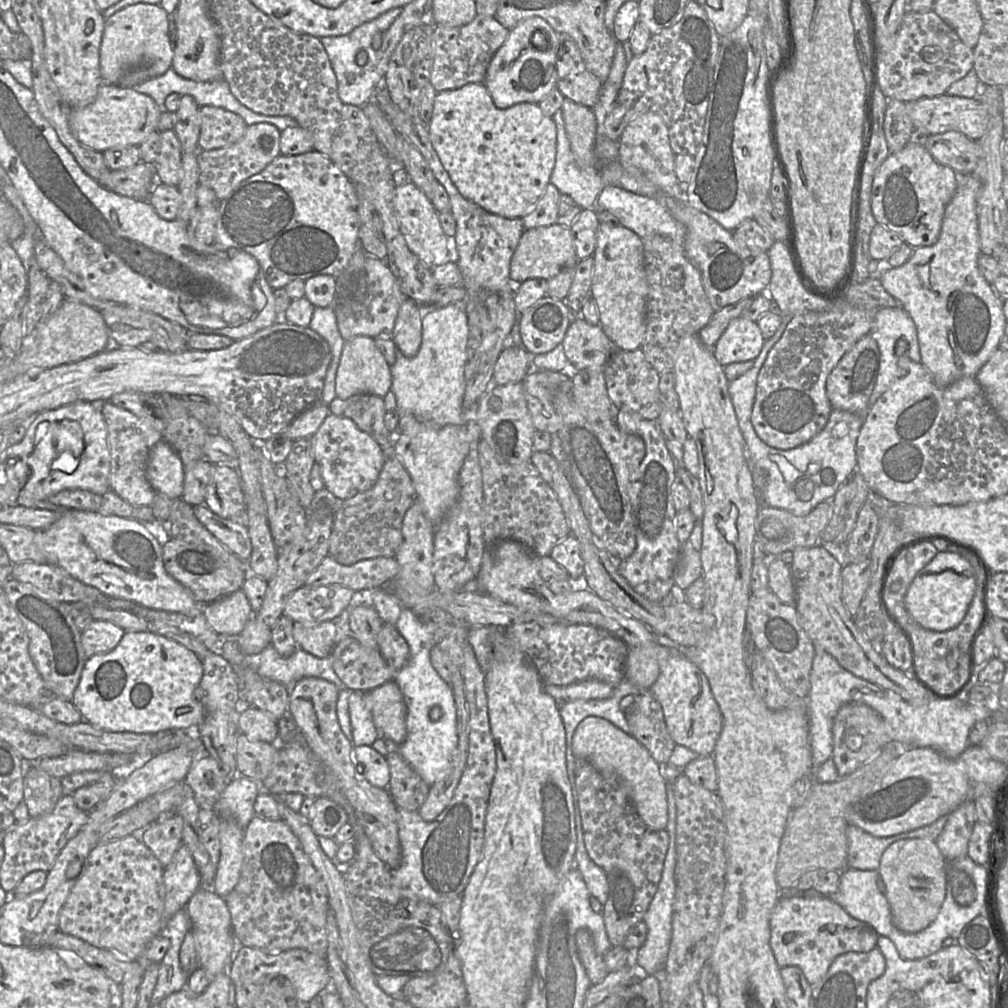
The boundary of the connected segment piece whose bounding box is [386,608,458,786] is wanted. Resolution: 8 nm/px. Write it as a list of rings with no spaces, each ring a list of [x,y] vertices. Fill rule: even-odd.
[[[409,608],[402,609],[395,625],[398,632],[407,641],[410,650],[406,665],[399,670],[397,676],[394,678],[394,682],[399,686],[407,706],[407,737],[401,744],[396,744],[392,740],[386,740],[386,745],[391,748],[391,751],[398,752],[429,786],[439,781],[447,773],[450,768],[452,754],[458,745],[457,712],[453,691],[450,685],[437,673],[430,660],[430,652],[436,646],[434,638],[435,625],[439,624],[432,621],[424,621],[417,613]],[[436,706],[440,708],[440,718],[432,721],[430,719],[430,709]]]

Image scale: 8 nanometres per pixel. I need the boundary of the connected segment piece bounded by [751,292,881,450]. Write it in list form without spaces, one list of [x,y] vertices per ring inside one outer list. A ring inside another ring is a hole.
[[[845,292],[835,298],[824,299],[832,303],[829,309],[807,311],[792,317],[781,338],[769,351],[757,377],[751,423],[758,437],[768,446],[788,450],[809,442],[822,431],[833,407],[826,394],[828,376],[858,340],[870,333],[876,313],[881,308],[864,309],[844,299]]]

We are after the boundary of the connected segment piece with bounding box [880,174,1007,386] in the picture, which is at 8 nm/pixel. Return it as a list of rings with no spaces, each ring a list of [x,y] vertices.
[[[973,174],[959,175],[958,187],[946,206],[937,242],[931,246],[915,248],[909,260],[900,267],[892,268],[885,261],[880,278],[884,289],[913,319],[917,328],[921,362],[940,386],[948,386],[964,376],[975,377],[999,348],[1007,323],[1001,296],[978,268],[980,241],[976,212],[979,188],[979,180]]]

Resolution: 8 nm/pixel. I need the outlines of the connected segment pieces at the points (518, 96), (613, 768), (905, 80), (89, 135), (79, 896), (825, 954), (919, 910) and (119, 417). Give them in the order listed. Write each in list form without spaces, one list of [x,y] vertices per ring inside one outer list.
[[[537,16],[510,29],[505,42],[493,55],[483,80],[497,108],[506,109],[522,102],[538,104],[556,87],[556,48],[563,35]]]
[[[590,716],[575,729],[572,752],[580,760],[589,762],[609,780],[614,780],[627,793],[642,821],[655,829],[665,829],[667,813],[667,780],[662,776],[660,763],[631,734],[611,722]]]
[[[908,10],[888,52],[879,52],[878,87],[889,100],[912,103],[922,98],[946,94],[947,89],[973,69],[973,51],[962,42],[958,34],[933,10],[918,13]]]
[[[102,83],[93,102],[70,114],[74,136],[85,146],[104,152],[110,148],[141,145],[157,130],[162,108],[145,94],[134,88]]]
[[[138,835],[99,843],[59,912],[59,931],[110,950],[126,961],[137,959],[150,941],[164,932],[163,873],[164,867]]]
[[[819,894],[782,895],[772,910],[769,925],[769,945],[778,966],[797,966],[811,986],[826,974],[837,956],[847,952],[868,952],[876,947],[879,937],[870,925],[852,917],[838,903]]]
[[[913,838],[892,843],[884,851],[878,873],[885,884],[885,896],[896,928],[916,933],[927,928],[937,917],[946,894],[946,859],[936,841]]]
[[[109,401],[102,404],[101,413],[107,426],[110,489],[132,506],[150,506],[157,492],[147,478],[146,468],[153,447],[162,439],[161,433],[149,421]]]

